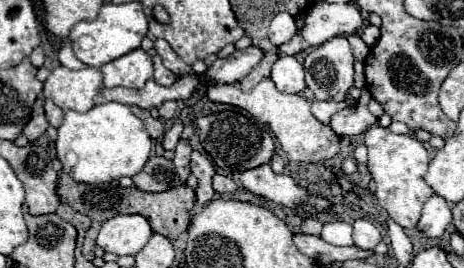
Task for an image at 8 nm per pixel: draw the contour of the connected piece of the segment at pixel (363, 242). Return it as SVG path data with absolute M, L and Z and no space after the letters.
M357 219L353 223L353 241L359 249L373 249L381 241L381 233L371 221Z

